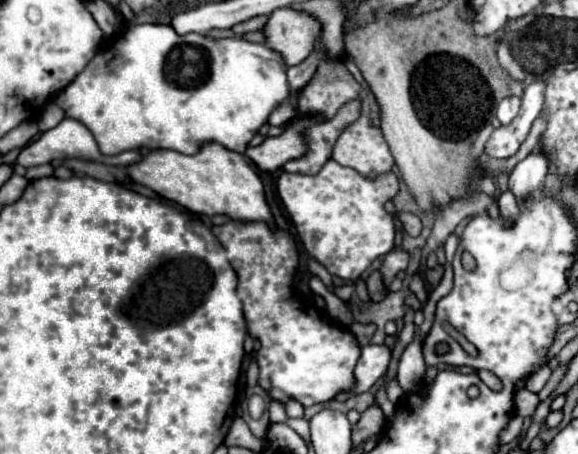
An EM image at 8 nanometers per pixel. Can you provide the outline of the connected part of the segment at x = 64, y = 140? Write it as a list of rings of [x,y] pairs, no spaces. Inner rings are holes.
[[[64,118],[58,126],[54,126],[52,130],[46,130],[40,138],[36,138],[34,142],[30,142],[28,146],[24,146],[18,154],[18,164],[22,164],[24,168],[30,168],[30,166],[38,166],[38,164],[46,164],[46,162],[52,162],[54,158],[90,158],[90,160],[96,160],[96,162],[106,162],[106,164],[112,164],[112,166],[128,166],[128,164],[134,164],[140,160],[140,152],[136,150],[126,150],[126,152],[120,152],[120,154],[114,154],[114,156],[106,156],[100,152],[94,136],[90,134],[90,130],[80,124],[78,120],[74,118]]]

